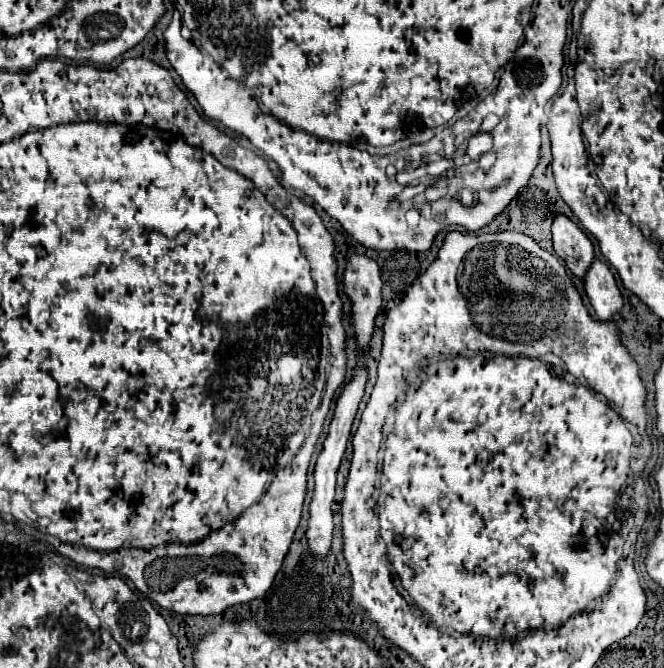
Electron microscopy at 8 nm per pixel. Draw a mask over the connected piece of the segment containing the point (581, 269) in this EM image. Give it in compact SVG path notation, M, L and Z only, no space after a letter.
M555 214L553 224L553 248L557 256L567 264L567 268L583 278L591 260L593 260L593 244L587 234L565 214Z

